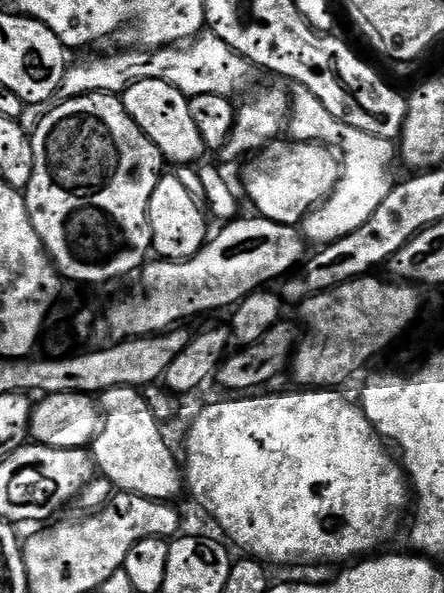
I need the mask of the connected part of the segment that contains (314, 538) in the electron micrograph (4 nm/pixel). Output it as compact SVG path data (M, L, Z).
M296 389L296 390L297 390L297 391L289 391L289 392L287 392L287 393L286 393L286 395L261 395L261 394L265 394L265 393L257 393L257 394L254 394L254 395L257 395L257 396L255 396L255 397L254 397L254 399L229 399L229 400L227 400L227 401L226 401L226 403L213 403L213 404L211 404L211 405L210 405L210 407L205 407L205 408L203 408L203 409L202 409L202 411L201 411L201 412L199 412L199 413L198 413L198 415L197 415L197 413L196 413L196 415L195 415L195 418L194 418L194 419L193 419L193 420L192 420L192 423L191 423L191 425L190 425L190 429L189 429L189 433L188 433L188 435L187 435L187 437L186 437L186 455L185 455L185 457L184 457L184 458L183 458L183 479L184 479L184 482L185 482L185 483L186 483L186 484L187 484L187 491L190 491L190 493L191 493L191 494L193 494L193 495L194 495L194 497L195 497L195 498L197 498L197 499L194 499L194 500L195 500L195 503L196 503L196 506L199 506L199 507L202 507L202 509L204 509L204 510L205 510L205 511L206 511L206 512L207 512L207 513L211 513L211 517L212 517L212 518L213 518L213 523L214 523L214 524L216 524L216 526L218 526L218 525L219 525L219 526L221 526L221 531L222 531L222 533L221 533L221 532L220 532L220 534L221 534L221 535L222 535L222 536L224 536L224 538L225 538L225 539L226 539L226 540L228 540L228 542L229 542L229 543L230 543L230 544L232 544L232 546L233 546L233 547L234 547L234 548L236 548L236 547L235 547L235 546L237 546L237 547L238 547L238 549L239 549L239 550L241 550L241 553L244 553L244 554L245 554L245 555L246 555L246 556L249 556L249 557L252 557L252 558L254 558L254 559L256 559L256 560L258 560L258 561L260 561L260 562L262 562L262 563L264 563L264 564L266 564L266 565L280 565L280 566L283 566L283 567L292 567L292 566L295 566L295 567L301 567L301 566L303 566L303 564L304 564L304 563L312 563L312 564L314 564L314 565L330 565L330 564L329 564L329 563L341 563L341 564L340 564L340 565L345 565L345 564L348 564L348 563L349 563L349 562L350 562L350 561L357 561L357 560L360 560L360 559L361 559L361 558L362 558L362 557L365 557L365 556L368 556L368 555L369 555L369 554L370 554L370 553L373 553L373 552L376 552L376 551L377 551L377 550L378 550L378 549L381 549L381 548L377 548L377 549L376 549L376 547L381 547L381 546L383 546L383 545L384 545L384 543L389 543L389 542L391 542L391 541L392 541L392 539L393 539L393 538L395 538L395 537L396 537L396 535L397 535L397 514L399 514L399 513L400 513L400 511L401 511L401 510L403 510L403 509L404 509L404 507L405 507L405 506L407 506L407 505L408 505L408 503L409 503L409 506L410 506L410 503L411 503L411 487L410 487L410 484L409 484L409 483L408 483L408 482L407 482L407 476L406 476L406 474L405 474L405 472L404 472L404 470L403 470L403 467L402 467L402 464L401 464L401 463L400 463L400 462L398 462L398 460L397 460L397 459L396 459L396 458L394 458L394 459L395 459L395 460L393 460L393 459L392 459L392 457L391 457L391 456L389 456L389 451L388 451L388 449L389 449L389 450L390 450L390 448L389 448L389 447L388 447L388 446L386 446L386 444L385 444L385 443L384 443L384 442L383 442L383 440L382 440L382 438L381 438L381 436L380 436L380 435L378 435L378 434L377 434L377 430L375 430L375 428L374 428L374 427L373 427L373 426L372 426L372 425L371 425L371 421L370 421L370 420L369 420L369 419L368 419L368 418L367 418L367 417L366 417L366 415L365 415L365 413L364 413L364 411L362 411L362 410L361 410L361 408L360 408L360 406L358 406L358 404L357 404L357 403L356 403L356 402L354 402L354 400L353 400L353 403L352 403L352 401L351 401L351 400L349 400L349 399L344 399L344 397L343 397L343 396L341 396L341 395L340 395L340 394L341 394L341 393L342 393L342 392L341 392L341 391L340 391L340 390L337 390L337 389Z

